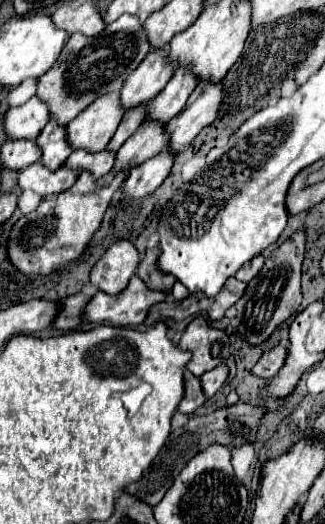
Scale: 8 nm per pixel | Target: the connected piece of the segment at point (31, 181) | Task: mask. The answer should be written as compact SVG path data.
M39 161L29 165L19 173L19 187L35 191L39 197L49 197L61 191L67 191L77 181L77 173L71 173L65 167L59 167L57 171L45 169Z

